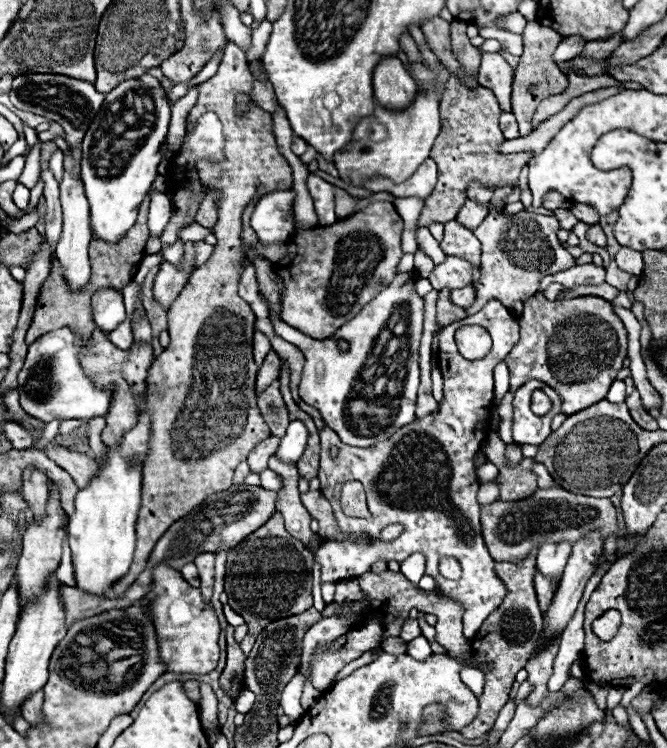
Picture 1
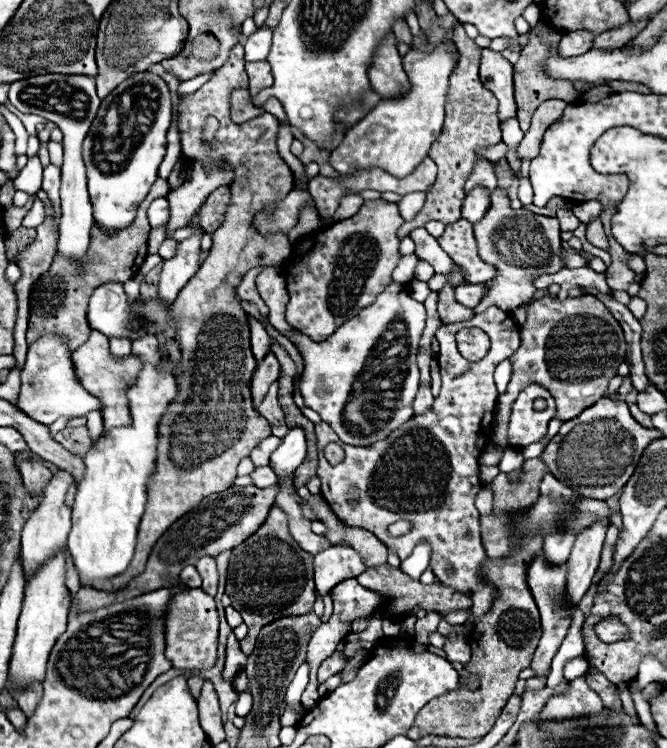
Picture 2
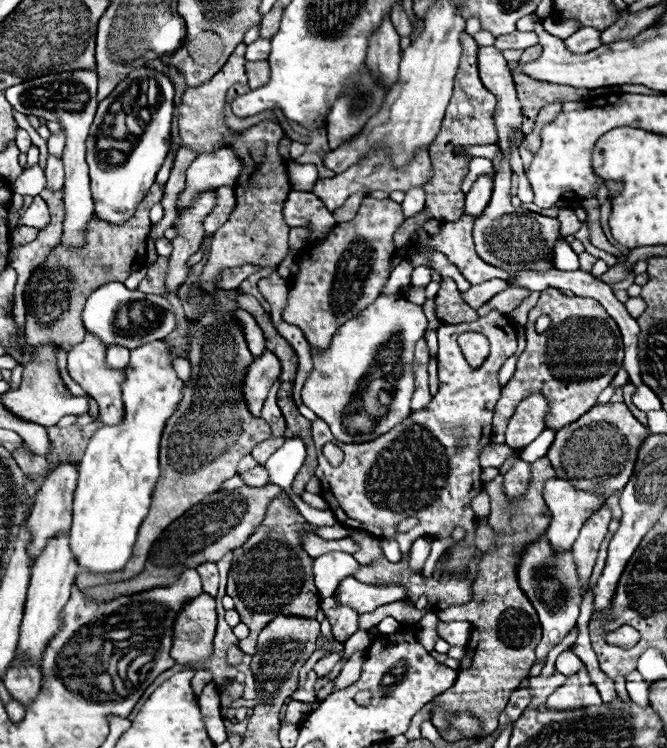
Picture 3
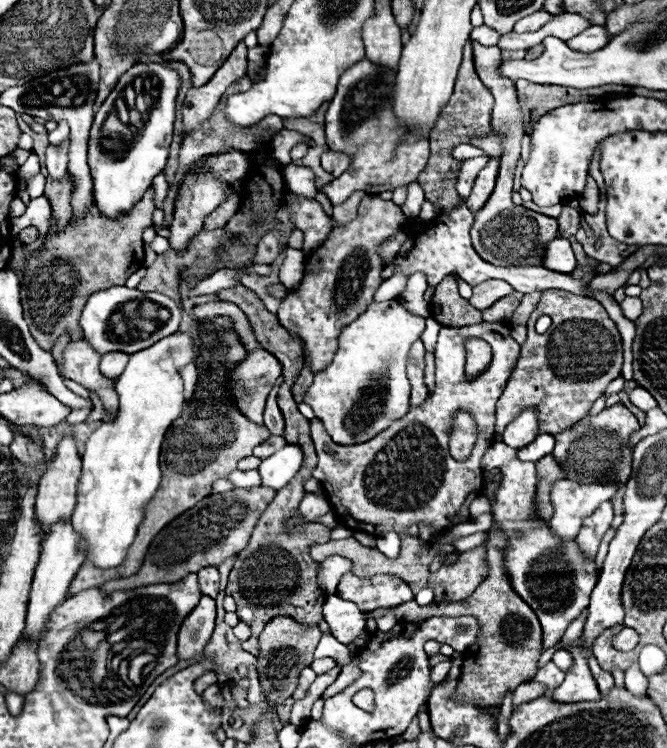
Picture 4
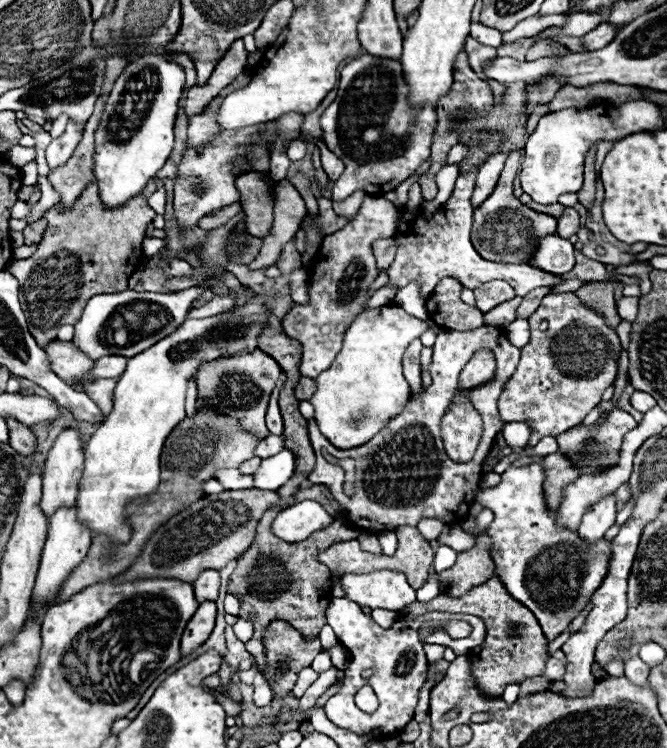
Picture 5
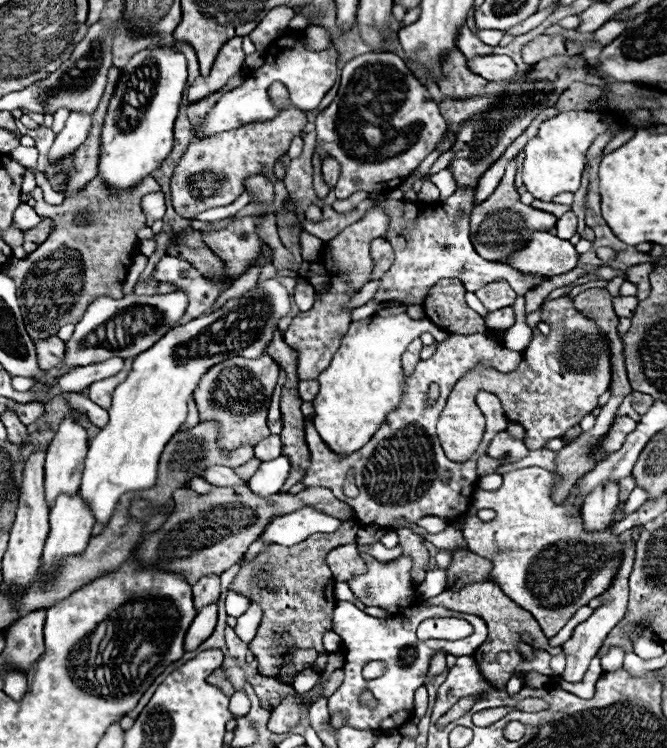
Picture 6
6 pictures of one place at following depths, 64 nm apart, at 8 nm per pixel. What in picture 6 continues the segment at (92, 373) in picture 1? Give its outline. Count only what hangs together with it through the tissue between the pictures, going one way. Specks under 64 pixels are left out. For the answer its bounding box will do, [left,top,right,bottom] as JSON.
[34,336,64,368]

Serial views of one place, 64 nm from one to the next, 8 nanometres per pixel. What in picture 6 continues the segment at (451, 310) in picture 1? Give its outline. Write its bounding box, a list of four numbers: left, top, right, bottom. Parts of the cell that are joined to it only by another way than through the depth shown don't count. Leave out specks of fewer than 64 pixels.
[422,278,486,334]

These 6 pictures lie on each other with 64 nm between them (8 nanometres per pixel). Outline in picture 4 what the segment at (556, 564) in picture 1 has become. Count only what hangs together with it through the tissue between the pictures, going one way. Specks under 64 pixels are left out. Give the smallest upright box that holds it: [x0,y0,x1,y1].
[550,480,618,538]

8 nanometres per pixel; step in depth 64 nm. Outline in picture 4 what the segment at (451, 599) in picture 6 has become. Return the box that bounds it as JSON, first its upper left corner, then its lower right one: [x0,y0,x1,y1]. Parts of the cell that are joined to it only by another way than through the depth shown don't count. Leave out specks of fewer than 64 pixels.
[368,530,542,706]

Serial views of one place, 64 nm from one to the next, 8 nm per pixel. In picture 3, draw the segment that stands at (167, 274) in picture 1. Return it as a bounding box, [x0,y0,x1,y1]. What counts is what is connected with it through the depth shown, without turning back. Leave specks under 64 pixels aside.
[166,188,216,292]

